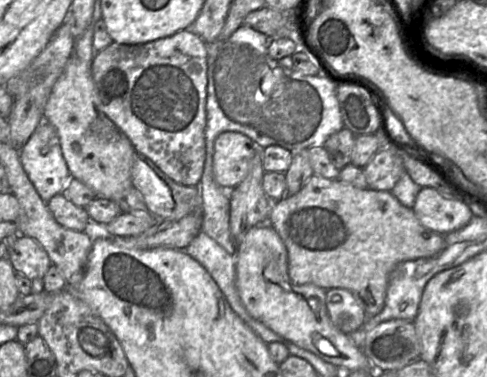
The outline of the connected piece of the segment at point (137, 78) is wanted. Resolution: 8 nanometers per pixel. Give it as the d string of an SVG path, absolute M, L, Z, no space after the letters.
M190 29L139 45L126 45L113 42L94 54L91 61L91 73L98 94L101 112L128 138L135 151L151 160L166 176L176 183L187 186L197 185L201 180L206 159L207 43Z

